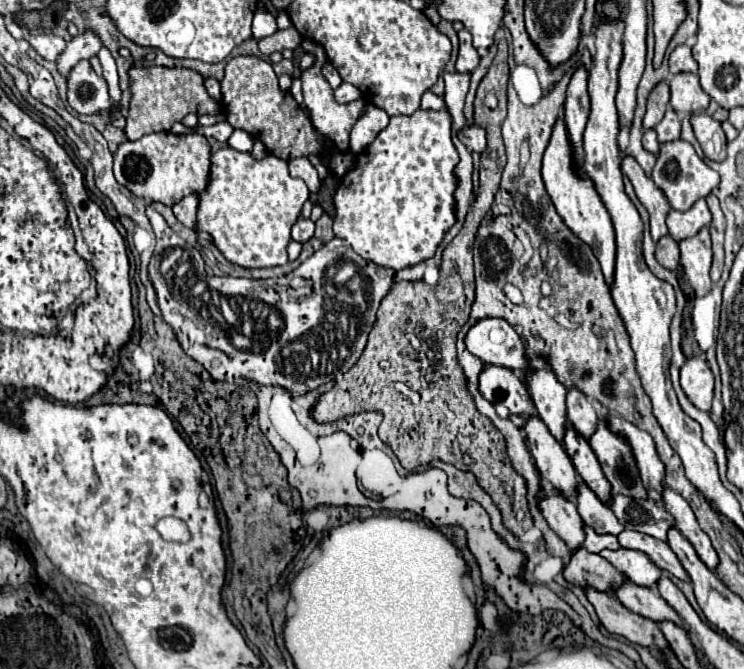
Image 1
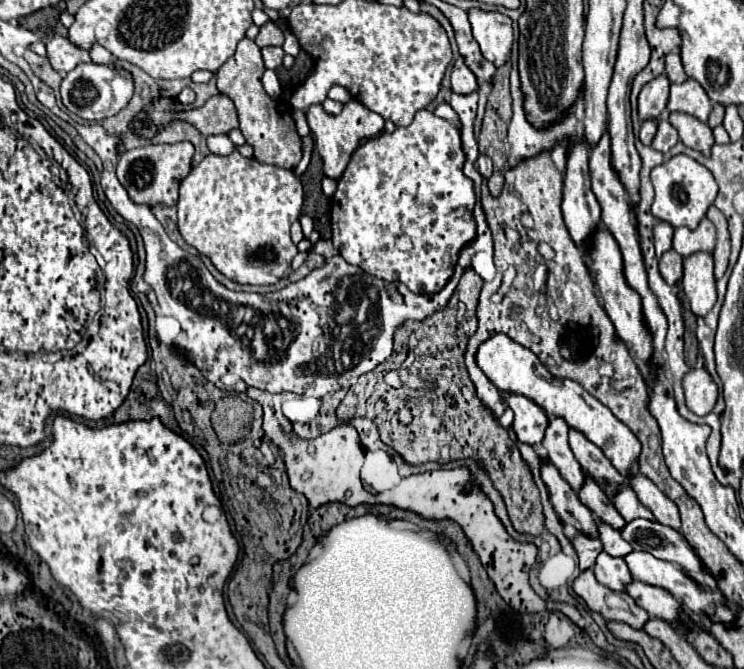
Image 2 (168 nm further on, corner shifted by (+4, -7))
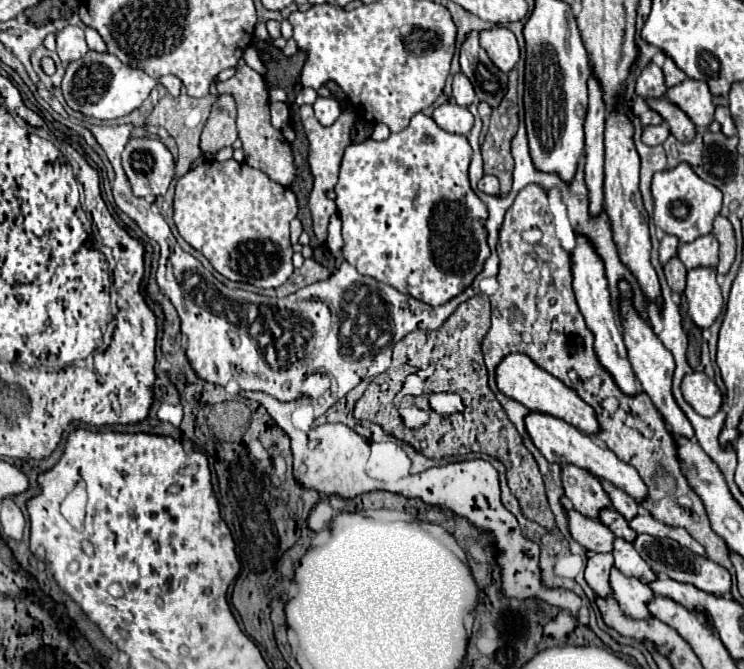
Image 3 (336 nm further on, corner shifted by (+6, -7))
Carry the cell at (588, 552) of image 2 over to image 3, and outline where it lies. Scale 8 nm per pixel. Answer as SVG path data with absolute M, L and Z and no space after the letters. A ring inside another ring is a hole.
M590 553L588 565L586 565L586 581L596 591L598 597L608 599L612 595L610 589L610 569L614 567L614 557L610 553Z

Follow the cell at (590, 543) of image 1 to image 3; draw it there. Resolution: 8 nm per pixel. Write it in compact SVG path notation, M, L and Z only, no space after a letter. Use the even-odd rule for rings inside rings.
M616 567L610 573L610 585L614 591L614 599L618 601L624 615L630 619L648 619L652 613L648 611L648 603L656 597L648 585L642 585L638 579L626 577Z

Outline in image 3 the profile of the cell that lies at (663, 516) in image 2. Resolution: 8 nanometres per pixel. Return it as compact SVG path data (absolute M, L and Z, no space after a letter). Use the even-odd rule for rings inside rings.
M530 413L526 417L526 429L528 429L528 435L530 439L534 441L534 445L540 449L540 453L550 461L550 463L558 463L558 465L576 465L580 469L586 469L590 473L594 473L596 477L602 477L604 481L612 483L614 487L626 491L628 495L632 495L638 503L646 497L646 485L642 483L638 471L616 459L616 455L612 451L608 451L608 447L604 447L602 443L594 441L588 433L576 429L574 425L562 421L562 419L556 419L552 415L542 415L542 413Z

